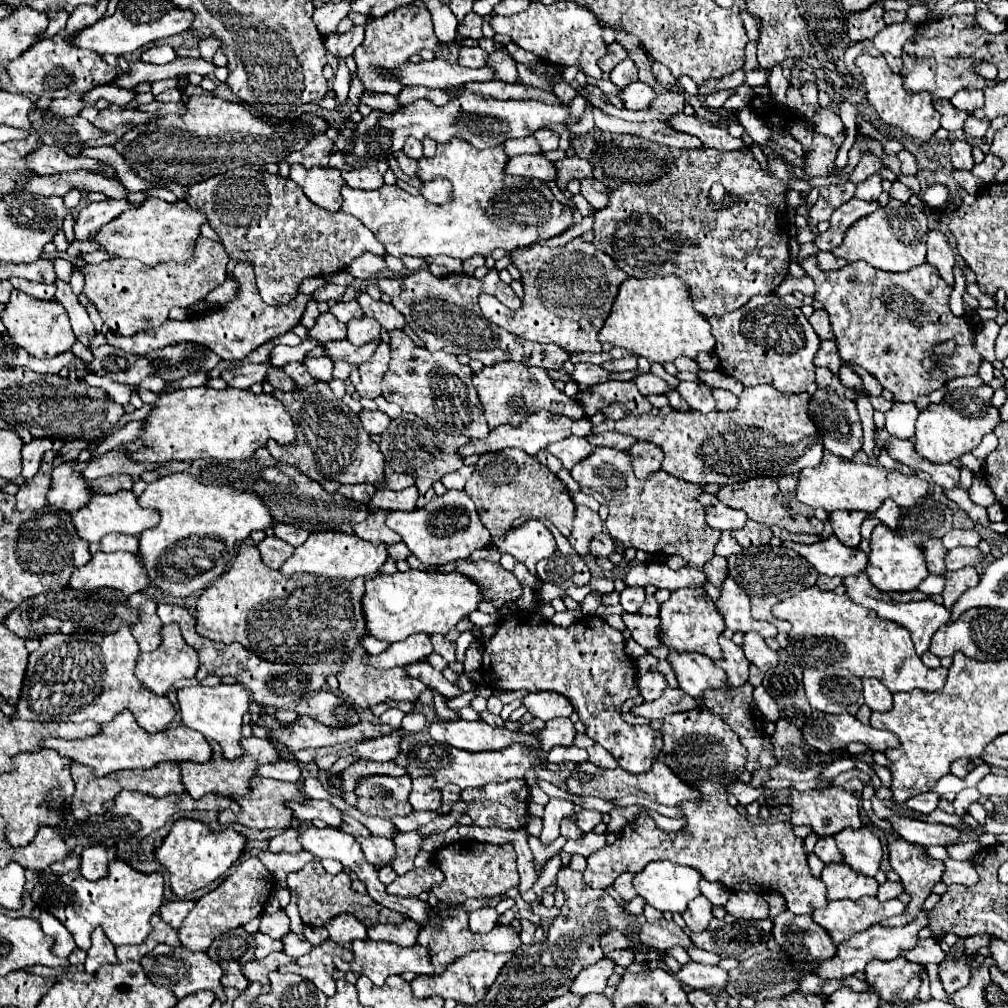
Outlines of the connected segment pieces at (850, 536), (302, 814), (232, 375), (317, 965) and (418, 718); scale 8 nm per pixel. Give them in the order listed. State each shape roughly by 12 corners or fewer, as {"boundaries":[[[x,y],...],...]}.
{"boundaries":[[[836,510],[834,534],[846,546],[860,544],[860,524],[868,512]],[[326,800],[290,802],[294,818],[342,826],[342,812]],[[272,362],[244,364],[222,372],[234,388],[250,388],[266,378]],[[326,940],[304,958],[288,964],[334,996],[334,956],[338,946]],[[422,712],[406,714],[402,728],[406,732],[420,732],[426,728]]]}

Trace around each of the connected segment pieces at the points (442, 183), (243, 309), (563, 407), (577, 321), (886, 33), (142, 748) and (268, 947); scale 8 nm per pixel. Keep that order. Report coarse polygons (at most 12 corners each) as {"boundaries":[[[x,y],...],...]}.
{"boundaries":[[[446,178],[422,182],[422,196],[434,204],[452,202]],[[238,262],[236,300],[108,344],[144,356],[196,342],[242,360],[290,332],[314,300],[266,306],[250,262]],[[482,368],[472,382],[490,430],[534,410],[584,416],[542,368]],[[592,242],[514,250],[522,308],[490,322],[570,352],[598,332],[628,276]],[[904,20],[874,36],[882,54],[900,56],[918,24]],[[120,712],[84,740],[42,746],[106,776],[160,762],[208,762],[186,726],[150,734]],[[260,932],[256,936],[256,958],[284,950],[282,940],[274,940]]]}

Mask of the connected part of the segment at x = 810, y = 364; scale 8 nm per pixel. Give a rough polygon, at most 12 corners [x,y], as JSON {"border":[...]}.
{"border":[[754,296],[708,318],[718,370],[802,394],[820,338],[800,308]]}

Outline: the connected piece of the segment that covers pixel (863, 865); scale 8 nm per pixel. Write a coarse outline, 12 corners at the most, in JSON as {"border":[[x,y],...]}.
{"border":[[868,826],[834,834],[854,872],[876,876],[882,844]]}

